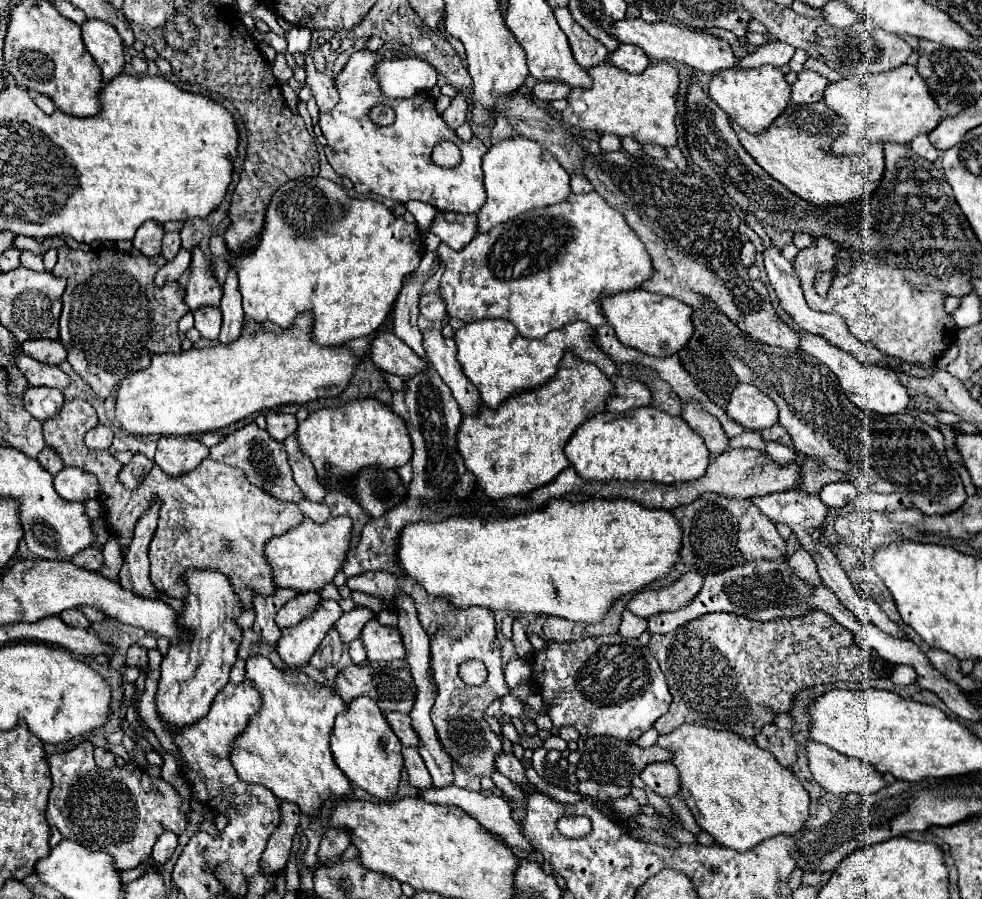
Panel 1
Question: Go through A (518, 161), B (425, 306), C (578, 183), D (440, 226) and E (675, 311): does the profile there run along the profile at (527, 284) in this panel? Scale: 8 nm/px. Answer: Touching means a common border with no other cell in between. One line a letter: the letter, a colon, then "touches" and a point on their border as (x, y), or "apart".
A: touches (523, 214)
B: touches (443, 301)
C: touches (582, 193)
D: touches (459, 248)
E: touches (610, 295)

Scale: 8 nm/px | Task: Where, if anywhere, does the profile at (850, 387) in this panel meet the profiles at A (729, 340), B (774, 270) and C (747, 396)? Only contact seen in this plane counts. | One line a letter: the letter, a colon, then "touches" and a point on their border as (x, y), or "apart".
A: touches (844, 391)
B: touches (842, 349)
C: apart

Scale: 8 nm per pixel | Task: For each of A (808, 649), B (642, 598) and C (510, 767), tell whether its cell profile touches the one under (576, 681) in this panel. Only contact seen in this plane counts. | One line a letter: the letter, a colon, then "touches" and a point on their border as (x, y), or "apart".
A: touches (666, 682)
B: apart
C: apart

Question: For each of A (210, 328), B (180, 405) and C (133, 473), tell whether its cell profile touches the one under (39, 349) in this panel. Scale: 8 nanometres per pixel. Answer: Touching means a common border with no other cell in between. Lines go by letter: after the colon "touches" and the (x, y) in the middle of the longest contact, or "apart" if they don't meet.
A: apart
B: apart
C: apart

